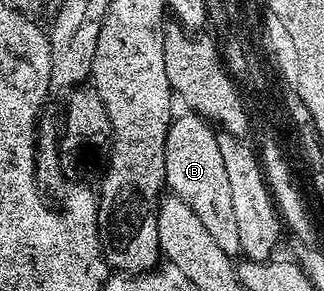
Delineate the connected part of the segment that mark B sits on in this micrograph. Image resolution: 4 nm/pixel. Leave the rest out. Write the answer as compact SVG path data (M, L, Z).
M185 113L171 122L166 134L166 187L200 217L212 241L227 253L241 252L239 229L232 210L231 186L216 145L215 128L201 115Z

